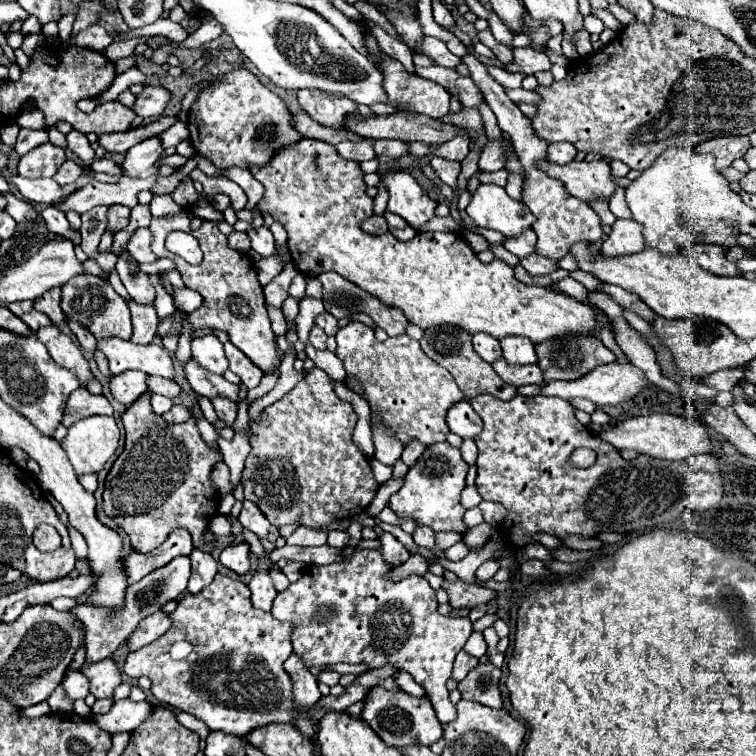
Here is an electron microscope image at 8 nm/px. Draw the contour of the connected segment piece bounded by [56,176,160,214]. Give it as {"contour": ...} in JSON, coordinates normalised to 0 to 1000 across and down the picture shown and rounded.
{"contour":[[[159,233],[159,241],[156,243],[135,243],[135,241],[122,241],[122,243],[114,243],[114,249],[106,249],[101,254],[95,254],[95,259],[85,259],[85,265],[79,265],[79,270],[74,270],[77,278],[82,280],[101,280],[101,283],[111,283],[116,278],[122,278],[124,272],[148,272],[148,270],[161,270],[167,275],[177,275],[183,270],[180,265],[180,257],[185,251],[198,251],[206,241],[206,235],[212,233],[204,233],[204,235],[193,235],[193,238],[177,238],[177,235],[169,235],[169,233]]]}

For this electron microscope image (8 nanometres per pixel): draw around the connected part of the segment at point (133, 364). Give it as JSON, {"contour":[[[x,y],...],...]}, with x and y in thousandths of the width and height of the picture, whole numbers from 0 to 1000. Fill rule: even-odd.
{"contour":[[[143,447],[130,452],[130,463],[135,463],[146,479],[146,495],[161,495],[167,489],[185,489],[190,495],[204,495],[228,503],[230,481],[225,468],[209,455],[175,455],[172,450]]]}

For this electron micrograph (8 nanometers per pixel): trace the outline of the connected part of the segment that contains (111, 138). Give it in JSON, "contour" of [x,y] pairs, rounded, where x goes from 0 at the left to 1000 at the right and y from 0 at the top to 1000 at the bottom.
{"contour":[[[214,153],[209,156],[206,161],[198,161],[193,167],[185,167],[185,169],[175,169],[169,175],[161,175],[161,177],[135,177],[132,180],[132,193],[143,201],[143,204],[156,204],[156,201],[167,201],[172,198],[177,190],[193,185],[193,183],[201,183],[201,180],[209,180],[212,175],[217,175],[222,167],[228,167],[233,161],[230,153]]]}

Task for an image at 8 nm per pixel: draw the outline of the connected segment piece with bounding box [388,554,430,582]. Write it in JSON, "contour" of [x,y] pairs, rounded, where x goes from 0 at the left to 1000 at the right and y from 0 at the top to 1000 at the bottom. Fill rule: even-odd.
{"contour":[[[548,733],[548,735],[540,738],[540,743],[534,743],[532,749],[526,749],[526,751],[521,751],[521,754],[516,754],[516,757],[513,757],[513,767],[526,770],[526,767],[540,765],[540,762],[545,762],[545,759],[558,762],[558,759],[566,757],[566,746],[569,746],[569,741],[558,738],[556,733]]]}

